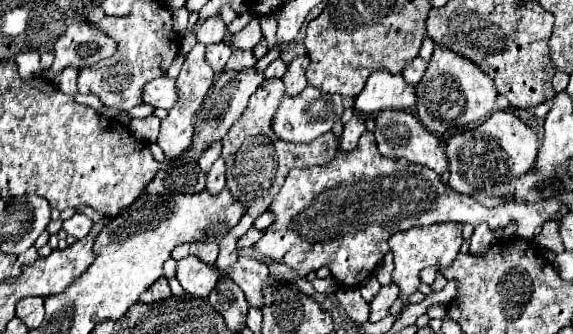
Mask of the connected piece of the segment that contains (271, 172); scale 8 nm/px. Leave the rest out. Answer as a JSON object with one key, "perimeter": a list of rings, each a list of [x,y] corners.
{"perimeter":[[[279,78],[275,80],[265,80],[259,90],[251,96],[247,110],[243,116],[231,126],[227,136],[223,138],[223,158],[227,160],[227,186],[233,194],[233,198],[241,200],[243,206],[247,208],[247,214],[239,220],[239,224],[219,242],[219,256],[215,266],[225,270],[237,262],[237,240],[253,226],[255,218],[261,216],[277,192],[281,190],[287,172],[291,168],[309,168],[309,166],[319,166],[329,162],[337,154],[337,138],[333,132],[323,134],[321,138],[315,138],[309,144],[291,144],[283,142],[273,134],[271,128],[271,118],[277,106],[281,104],[281,96],[285,94],[285,86]]]}

